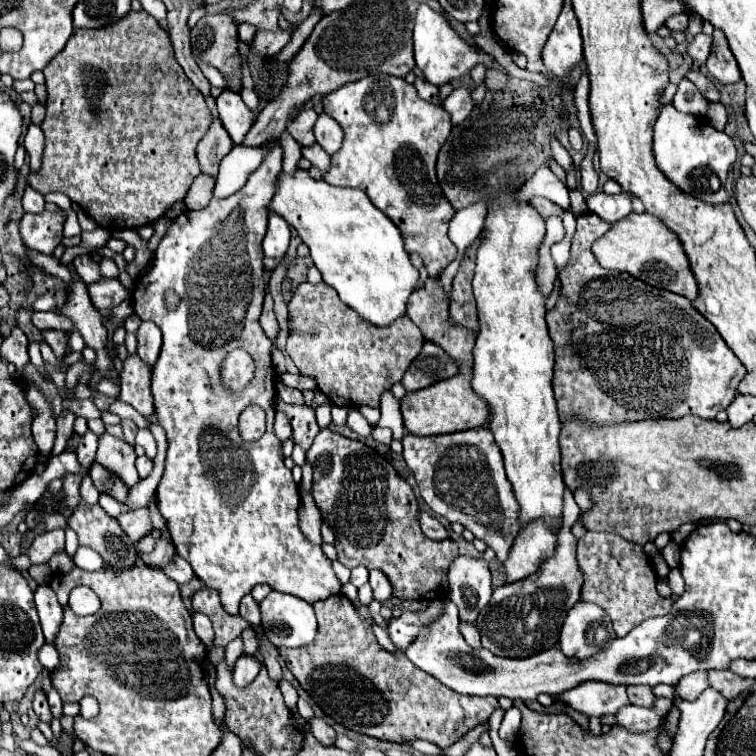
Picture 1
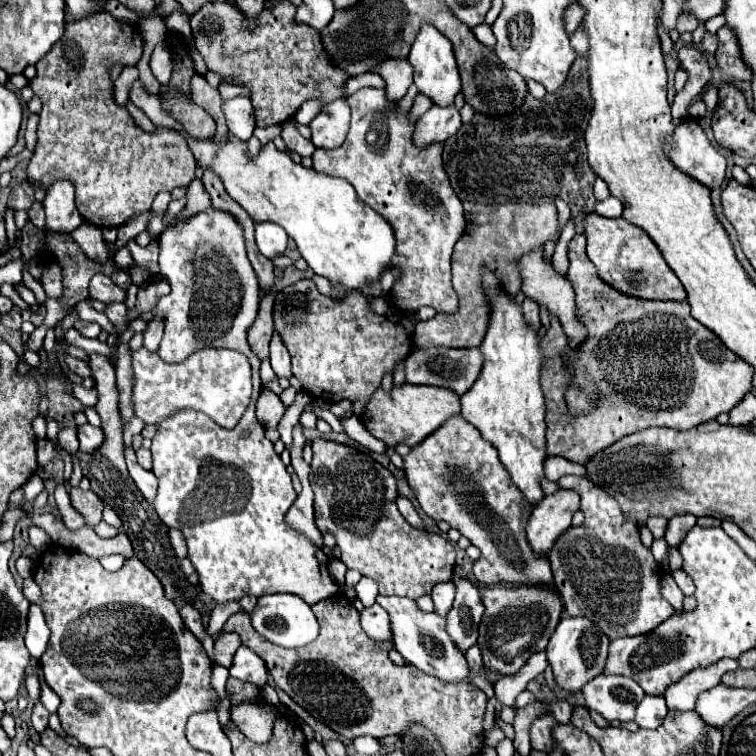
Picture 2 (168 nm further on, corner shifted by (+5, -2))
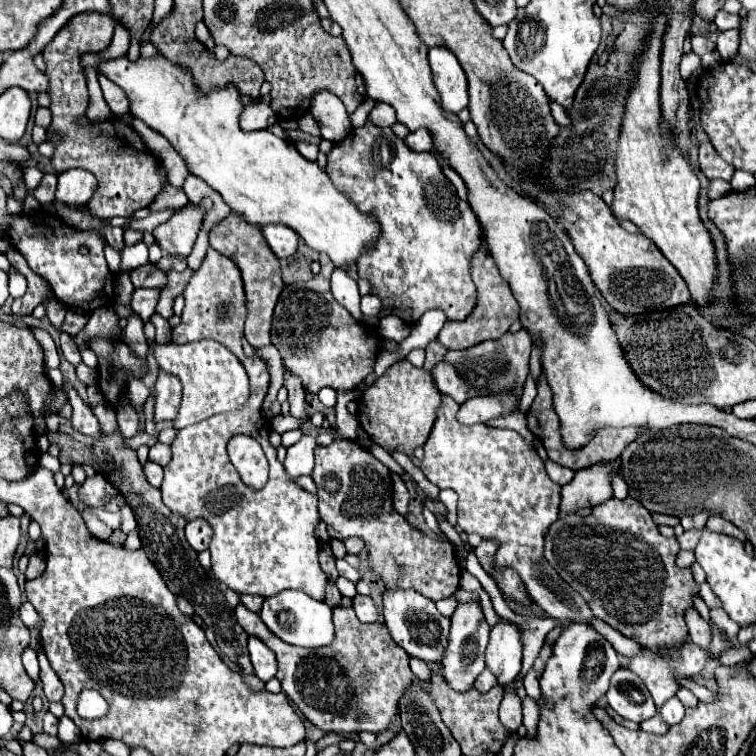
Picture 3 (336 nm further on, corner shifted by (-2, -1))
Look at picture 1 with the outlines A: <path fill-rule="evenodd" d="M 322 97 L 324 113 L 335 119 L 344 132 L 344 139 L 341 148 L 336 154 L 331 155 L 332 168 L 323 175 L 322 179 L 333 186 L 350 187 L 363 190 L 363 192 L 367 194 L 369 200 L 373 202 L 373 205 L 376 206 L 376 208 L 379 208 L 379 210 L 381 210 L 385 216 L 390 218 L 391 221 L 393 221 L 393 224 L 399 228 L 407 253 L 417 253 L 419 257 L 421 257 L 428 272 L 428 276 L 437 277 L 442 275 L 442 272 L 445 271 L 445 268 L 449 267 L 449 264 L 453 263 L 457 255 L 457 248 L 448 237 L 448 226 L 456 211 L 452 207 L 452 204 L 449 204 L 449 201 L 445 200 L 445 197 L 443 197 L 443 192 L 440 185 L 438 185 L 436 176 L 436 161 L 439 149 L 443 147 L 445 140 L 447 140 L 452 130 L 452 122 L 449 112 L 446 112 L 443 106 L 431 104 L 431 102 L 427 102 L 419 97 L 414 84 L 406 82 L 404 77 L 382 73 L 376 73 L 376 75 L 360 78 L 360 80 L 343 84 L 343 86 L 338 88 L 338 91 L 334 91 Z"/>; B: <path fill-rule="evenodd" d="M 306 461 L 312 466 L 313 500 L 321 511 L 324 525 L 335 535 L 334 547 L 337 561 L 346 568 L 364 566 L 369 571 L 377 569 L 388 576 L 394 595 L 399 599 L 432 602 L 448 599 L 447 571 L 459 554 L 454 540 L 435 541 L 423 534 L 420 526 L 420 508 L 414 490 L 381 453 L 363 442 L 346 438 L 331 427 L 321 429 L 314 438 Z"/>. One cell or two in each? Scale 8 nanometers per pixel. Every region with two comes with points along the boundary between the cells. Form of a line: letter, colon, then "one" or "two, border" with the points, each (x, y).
A: one
B: one

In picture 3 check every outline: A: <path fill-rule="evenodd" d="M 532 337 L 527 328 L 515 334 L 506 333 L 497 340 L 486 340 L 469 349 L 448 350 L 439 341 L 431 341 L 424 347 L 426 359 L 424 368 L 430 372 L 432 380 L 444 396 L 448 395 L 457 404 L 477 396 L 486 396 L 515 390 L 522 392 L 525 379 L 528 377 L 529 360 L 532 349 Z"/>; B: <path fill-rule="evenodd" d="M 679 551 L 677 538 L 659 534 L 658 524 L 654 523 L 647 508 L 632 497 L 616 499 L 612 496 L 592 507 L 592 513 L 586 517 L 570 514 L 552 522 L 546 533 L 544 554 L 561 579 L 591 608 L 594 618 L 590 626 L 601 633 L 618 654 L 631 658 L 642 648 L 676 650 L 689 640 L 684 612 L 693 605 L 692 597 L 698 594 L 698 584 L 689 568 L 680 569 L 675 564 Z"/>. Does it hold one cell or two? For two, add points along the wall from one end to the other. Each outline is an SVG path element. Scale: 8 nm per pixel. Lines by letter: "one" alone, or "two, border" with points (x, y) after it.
A: two, border (447, 349), (443, 353), (442, 358), (429, 371)
B: two, border (594, 618), (601, 618), (623, 635), (633, 638), (643, 647)

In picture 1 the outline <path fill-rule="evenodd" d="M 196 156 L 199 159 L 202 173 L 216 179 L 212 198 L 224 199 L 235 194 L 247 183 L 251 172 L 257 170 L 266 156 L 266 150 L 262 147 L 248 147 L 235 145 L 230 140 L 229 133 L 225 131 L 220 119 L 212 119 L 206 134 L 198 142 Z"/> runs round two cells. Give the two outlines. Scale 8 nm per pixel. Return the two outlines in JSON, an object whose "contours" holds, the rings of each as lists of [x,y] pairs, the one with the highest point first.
{"contours":[[[[212,119],[206,134],[198,142],[196,156],[202,173],[217,177],[221,161],[231,152],[235,143],[230,140],[220,119]]],[[[235,145],[221,161],[212,198],[224,199],[235,194],[247,183],[251,172],[257,170],[266,156],[262,147]]]]}

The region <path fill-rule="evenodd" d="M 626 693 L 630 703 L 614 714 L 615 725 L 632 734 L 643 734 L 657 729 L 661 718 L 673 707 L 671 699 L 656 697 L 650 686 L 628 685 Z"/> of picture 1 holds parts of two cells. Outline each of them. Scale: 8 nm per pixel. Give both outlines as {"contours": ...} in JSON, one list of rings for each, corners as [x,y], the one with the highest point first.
{"contours":[[[[628,685],[626,693],[631,705],[652,707],[655,701],[652,687],[646,685]]],[[[656,697],[652,707],[626,705],[616,712],[616,726],[625,728],[632,734],[643,734],[657,729],[661,718],[671,711],[673,702],[671,699]]]]}

